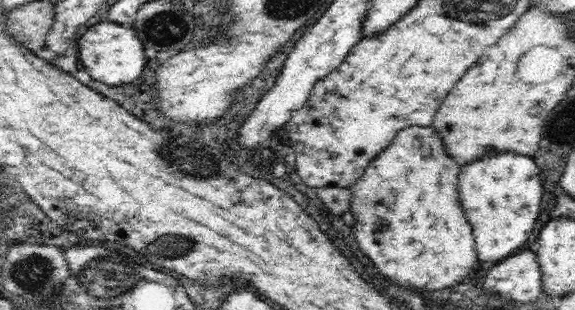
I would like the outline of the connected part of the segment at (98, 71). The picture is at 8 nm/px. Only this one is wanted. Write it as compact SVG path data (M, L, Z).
M105 20L90 27L83 35L83 39L79 41L79 45L81 45L81 61L85 63L89 75L107 85L121 85L137 79L147 57L145 45L141 43L135 27L123 27L121 23L111 20Z

